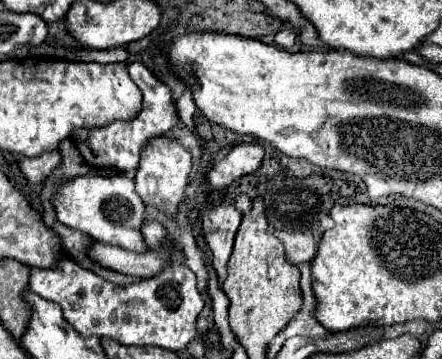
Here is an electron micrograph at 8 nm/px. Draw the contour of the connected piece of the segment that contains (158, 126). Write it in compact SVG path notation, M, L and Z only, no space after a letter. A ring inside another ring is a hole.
M141 61L129 63L127 71L129 71L131 79L135 81L135 85L143 93L141 111L129 121L113 121L107 127L73 129L73 133L71 133L71 139L77 145L81 157L93 169L113 169L117 173L129 173L129 171L137 169L143 143L157 135L165 135L169 129L179 125L179 115L171 101L171 91Z

